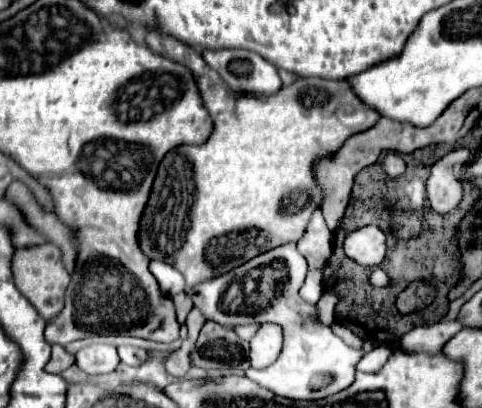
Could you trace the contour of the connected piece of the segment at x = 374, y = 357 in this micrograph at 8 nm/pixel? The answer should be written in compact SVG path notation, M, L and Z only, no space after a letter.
M382 343L382 346L364 353L364 357L356 365L356 369L364 371L364 373L376 373L388 361L390 353L392 353L391 347L386 343Z

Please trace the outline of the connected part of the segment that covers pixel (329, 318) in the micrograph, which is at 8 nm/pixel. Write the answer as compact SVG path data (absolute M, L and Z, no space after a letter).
M326 293L322 297L322 323L324 325L330 325L334 321L334 305L336 305L338 297L332 295L332 293Z

